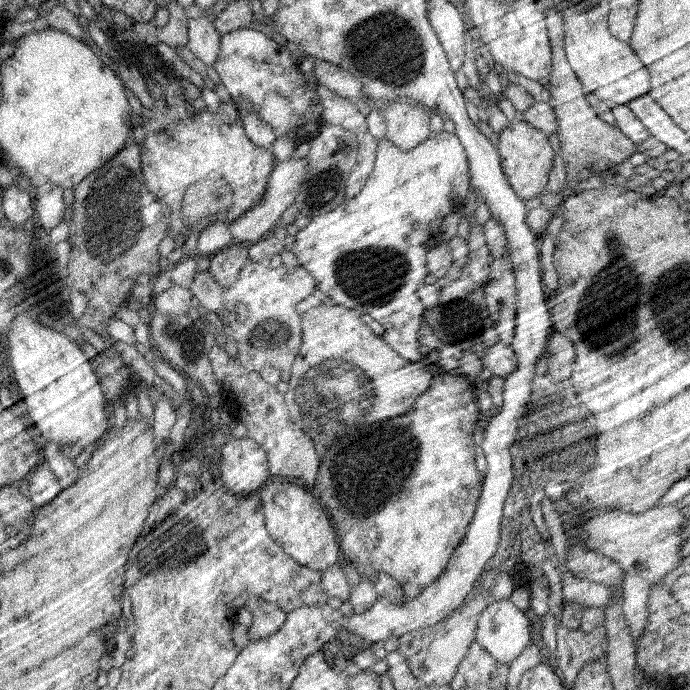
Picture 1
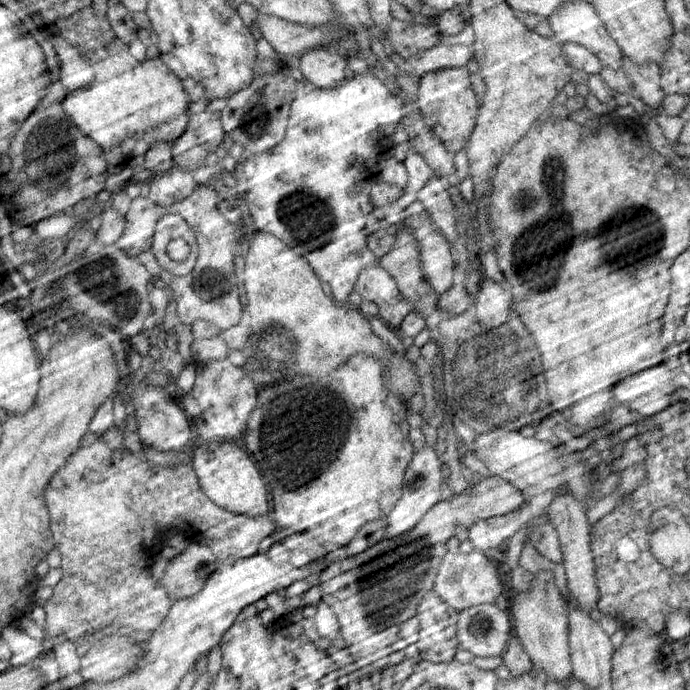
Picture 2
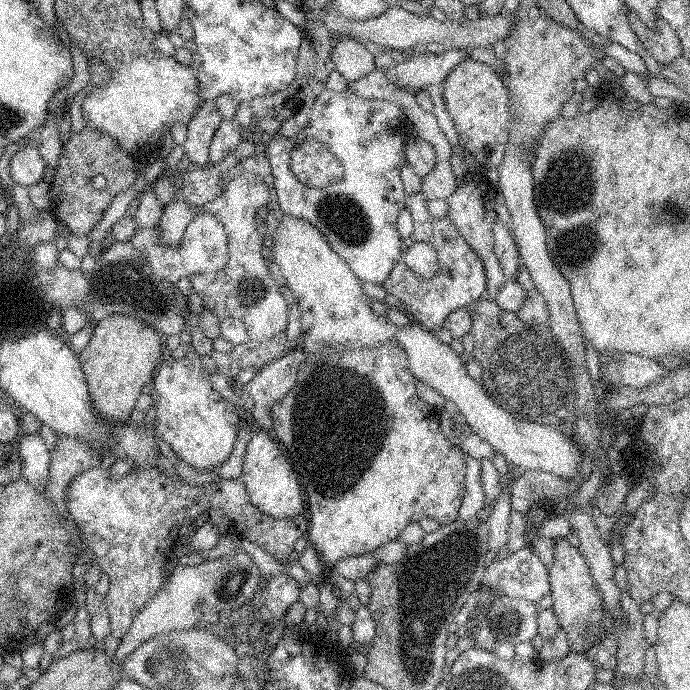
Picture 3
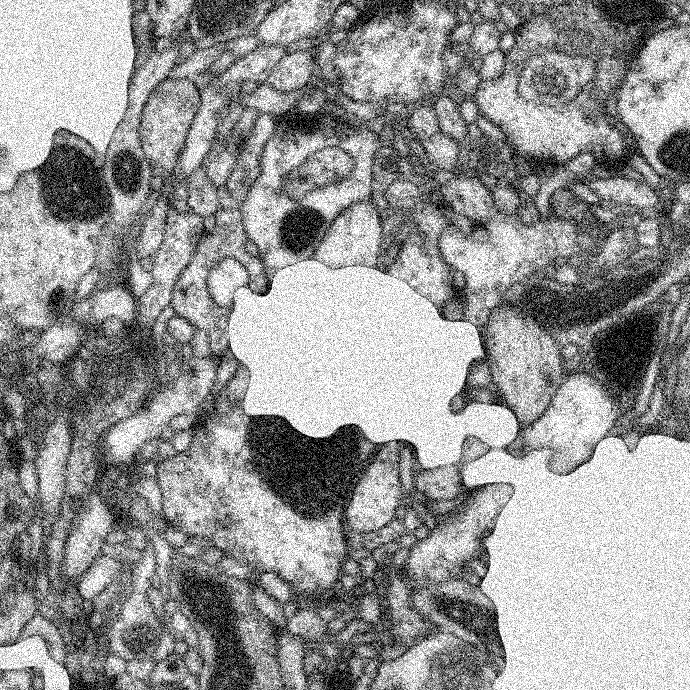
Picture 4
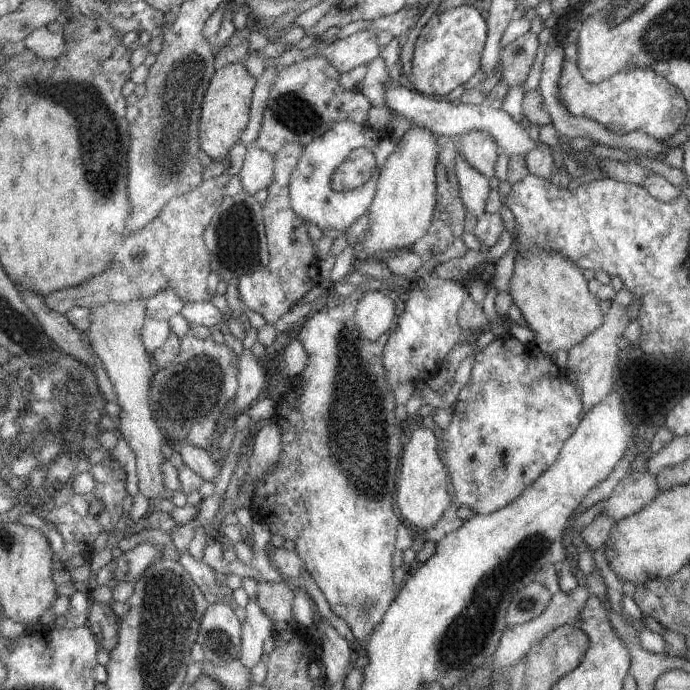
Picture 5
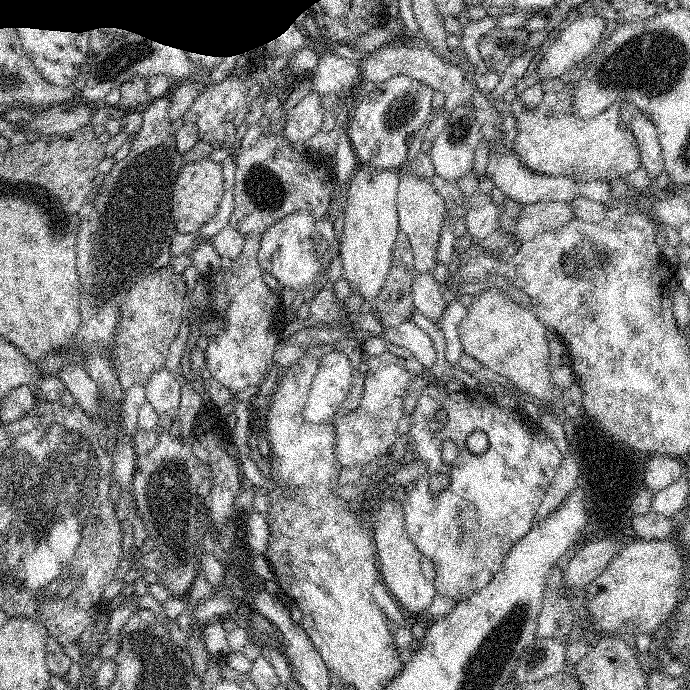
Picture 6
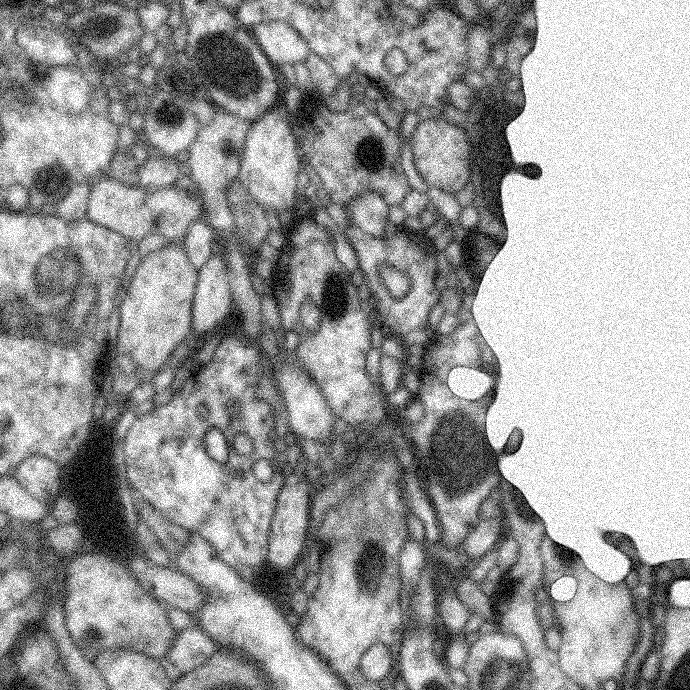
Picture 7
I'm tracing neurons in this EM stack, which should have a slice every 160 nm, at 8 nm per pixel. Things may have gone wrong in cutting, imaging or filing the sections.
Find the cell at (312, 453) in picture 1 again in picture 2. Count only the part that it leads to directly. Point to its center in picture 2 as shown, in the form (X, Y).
(226, 393)

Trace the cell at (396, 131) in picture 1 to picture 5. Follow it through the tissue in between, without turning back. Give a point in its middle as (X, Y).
(361, 48)

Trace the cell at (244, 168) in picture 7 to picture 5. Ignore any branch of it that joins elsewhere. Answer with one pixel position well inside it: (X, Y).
(401, 212)

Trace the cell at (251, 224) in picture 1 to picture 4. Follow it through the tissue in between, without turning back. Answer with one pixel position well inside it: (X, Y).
(442, 149)

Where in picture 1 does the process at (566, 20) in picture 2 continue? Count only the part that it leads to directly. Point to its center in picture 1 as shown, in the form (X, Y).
(663, 129)

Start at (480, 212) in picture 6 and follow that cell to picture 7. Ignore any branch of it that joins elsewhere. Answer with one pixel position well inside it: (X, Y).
(154, 174)

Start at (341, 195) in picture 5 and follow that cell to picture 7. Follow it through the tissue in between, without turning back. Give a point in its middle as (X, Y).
(369, 213)

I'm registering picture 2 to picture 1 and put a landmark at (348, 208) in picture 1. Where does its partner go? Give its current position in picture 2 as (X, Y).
(288, 144)

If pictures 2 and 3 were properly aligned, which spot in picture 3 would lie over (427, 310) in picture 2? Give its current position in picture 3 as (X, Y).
(467, 305)

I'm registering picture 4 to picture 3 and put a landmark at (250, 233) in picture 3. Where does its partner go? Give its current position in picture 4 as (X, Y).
(400, 234)

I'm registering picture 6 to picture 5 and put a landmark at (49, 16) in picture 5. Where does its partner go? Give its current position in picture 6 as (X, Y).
(15, 133)

